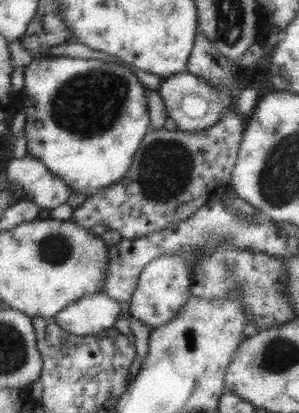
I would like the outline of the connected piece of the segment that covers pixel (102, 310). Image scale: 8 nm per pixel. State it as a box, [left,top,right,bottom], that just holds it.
[55,293,121,336]

